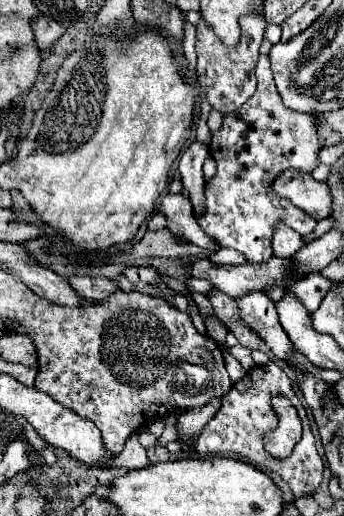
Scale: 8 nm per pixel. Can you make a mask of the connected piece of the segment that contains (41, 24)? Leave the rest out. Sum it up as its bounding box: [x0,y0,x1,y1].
[33,16,65,56]

